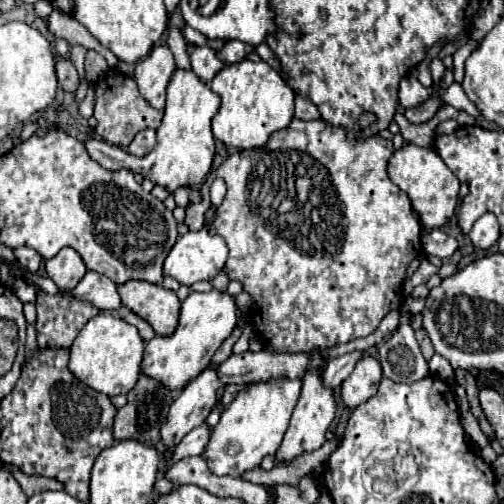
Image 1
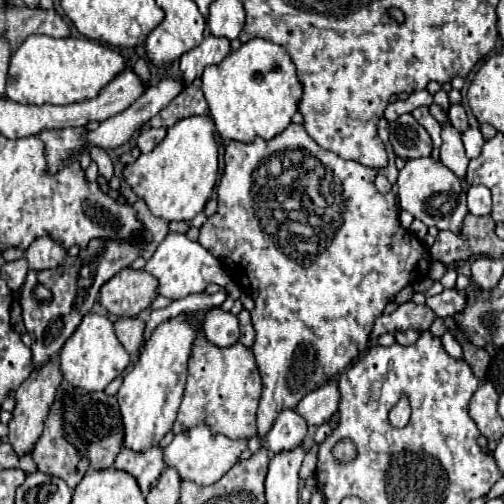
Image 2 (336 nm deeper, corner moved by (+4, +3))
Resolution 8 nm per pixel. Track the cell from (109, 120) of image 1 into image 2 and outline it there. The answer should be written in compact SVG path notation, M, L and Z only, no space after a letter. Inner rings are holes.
M195 79L191 85L185 87L183 95L171 101L171 105L153 117L147 127L169 127L175 121L195 115L209 115L209 107L201 91L201 79Z

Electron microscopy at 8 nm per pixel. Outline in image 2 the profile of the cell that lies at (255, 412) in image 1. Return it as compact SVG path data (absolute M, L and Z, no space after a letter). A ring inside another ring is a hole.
M203 423L175 435L175 439L165 447L165 463L169 467L175 467L181 479L189 479L197 485L213 485L239 461L239 455L247 449L247 441L249 439L233 441L225 435L217 435L207 423Z

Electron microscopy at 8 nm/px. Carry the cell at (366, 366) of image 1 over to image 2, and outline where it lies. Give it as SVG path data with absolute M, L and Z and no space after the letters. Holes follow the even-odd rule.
M329 379L327 383L323 383L319 389L307 393L299 405L295 407L297 413L301 413L305 417L305 421L309 425L323 425L329 421L329 417L337 411L339 407L339 385L335 379Z

